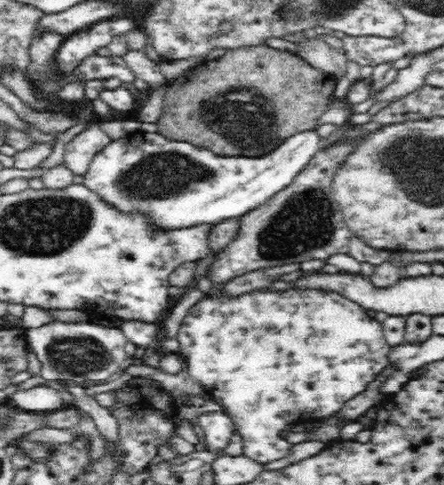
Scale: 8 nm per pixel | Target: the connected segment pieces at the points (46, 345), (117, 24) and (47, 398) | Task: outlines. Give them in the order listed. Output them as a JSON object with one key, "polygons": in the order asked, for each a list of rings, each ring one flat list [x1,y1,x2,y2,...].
{"polygons":[[[54,321,40,328,26,330,26,340,28,349,36,353,42,364,40,374,44,378,57,380,62,384,73,382,81,387,84,382,108,380,116,372,116,368,124,364,126,360,124,348,128,342,118,327,94,321,90,323]],[[116,16,98,21,86,31,65,40,57,55,59,70,63,75,69,75,82,58,97,54,97,49,108,47,115,38,122,38,134,29,139,29,136,16]],[[39,385,27,390,17,390,12,392,9,403,19,406,24,411,56,411,66,407,58,390,46,385]]]}

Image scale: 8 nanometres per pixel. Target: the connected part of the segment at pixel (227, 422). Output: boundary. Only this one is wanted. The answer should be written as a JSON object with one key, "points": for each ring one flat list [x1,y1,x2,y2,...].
{"points":[[202,411,195,416,195,423,205,433,206,448,214,453,221,453,220,450,230,444,232,434,236,431,236,423,230,415,218,412]]}

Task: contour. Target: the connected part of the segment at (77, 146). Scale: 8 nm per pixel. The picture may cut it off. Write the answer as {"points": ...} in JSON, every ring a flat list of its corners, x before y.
{"points":[[92,121,86,130,65,144,64,166,70,168,76,175,85,176,94,156,112,141,112,138,100,127,99,122]]}

